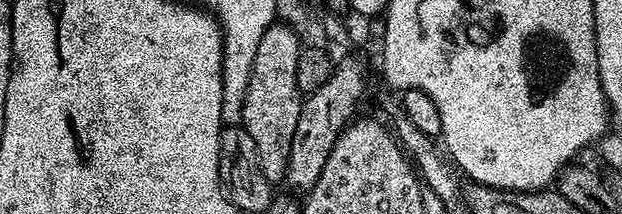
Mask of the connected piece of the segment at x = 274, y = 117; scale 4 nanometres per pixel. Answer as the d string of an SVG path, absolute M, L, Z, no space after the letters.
M282 21L272 23L261 45L257 45L245 93L241 126L247 130L249 137L253 137L253 141L257 141L257 157L261 157L261 169L273 185L282 184L287 178L293 133L297 133L297 121L303 108L304 96L297 85L300 50L301 40L295 27L286 27Z

